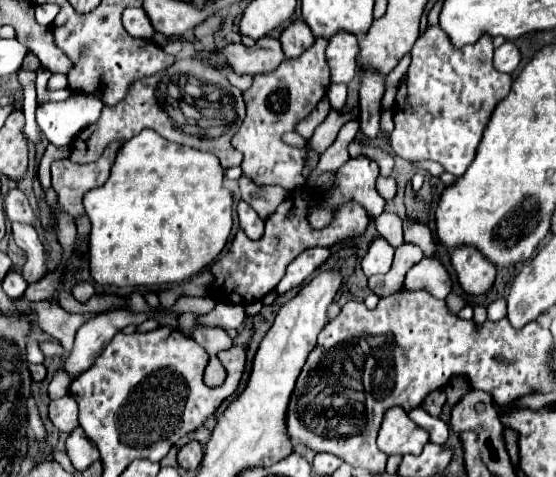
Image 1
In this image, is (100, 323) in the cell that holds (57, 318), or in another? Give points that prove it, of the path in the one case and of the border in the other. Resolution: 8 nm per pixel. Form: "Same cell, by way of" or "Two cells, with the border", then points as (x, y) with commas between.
Two cells, with the border (66, 356), (74, 348), (77, 330), (89, 318), (92, 318), (92, 315)

